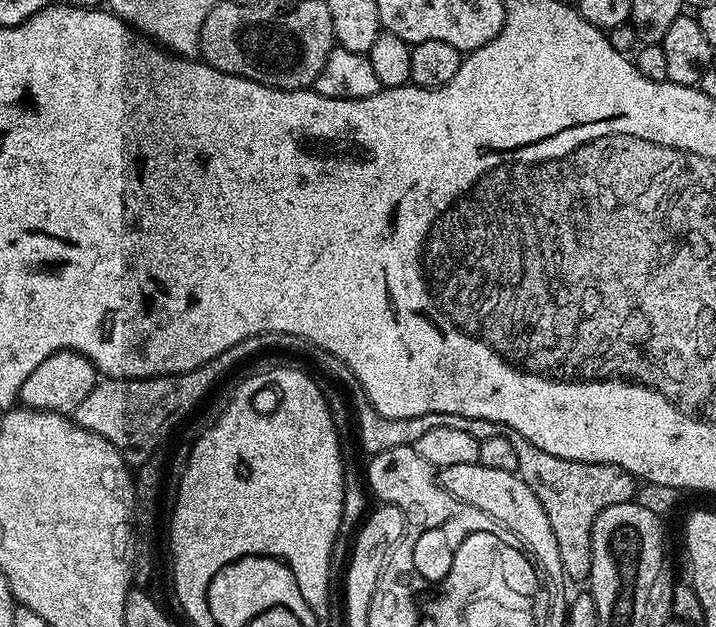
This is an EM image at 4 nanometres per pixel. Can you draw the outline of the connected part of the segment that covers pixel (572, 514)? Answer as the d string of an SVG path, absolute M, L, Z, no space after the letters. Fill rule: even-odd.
M308 344L306 350L312 355L313 362L346 393L347 399L350 401L351 411L354 413L355 431L357 433L360 431L359 447L364 452L365 450L368 451L369 457L382 454L386 450L394 450L394 446L406 446L407 444L414 446L418 442L418 438L422 438L422 434L434 430L438 426L451 426L453 430L466 430L466 434L474 434L474 438L479 440L506 438L510 441L514 446L514 451L518 454L518 475L522 478L522 482L526 482L526 486L530 486L530 490L534 490L534 495L538 498L538 502L542 502L542 510L546 510L546 518L550 520L550 526L554 529L554 539L558 541L558 551L560 557L562 557L563 575L569 576L572 580L587 581L590 574L590 562L592 561L592 527L594 522L598 518L598 514L602 514L602 510L606 510L606 506L626 504L635 497L638 480L631 472L627 472L626 469L617 464L591 464L590 462L578 462L570 458L558 458L554 454L546 454L546 450L538 450L538 446L534 446L534 442L522 438L522 434L518 434L518 430L510 430L510 426L482 418L466 418L462 414L446 414L445 412L442 414L422 414L414 418L386 418L374 410L374 406L366 398L366 390L362 390L362 386L356 381L356 375L349 370L342 358L330 354L330 350L322 350L322 346L317 344Z

